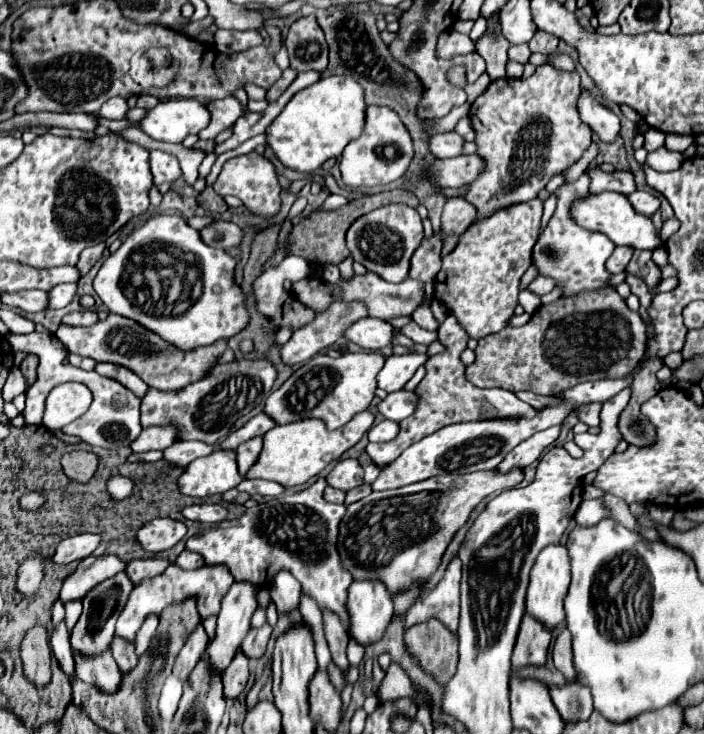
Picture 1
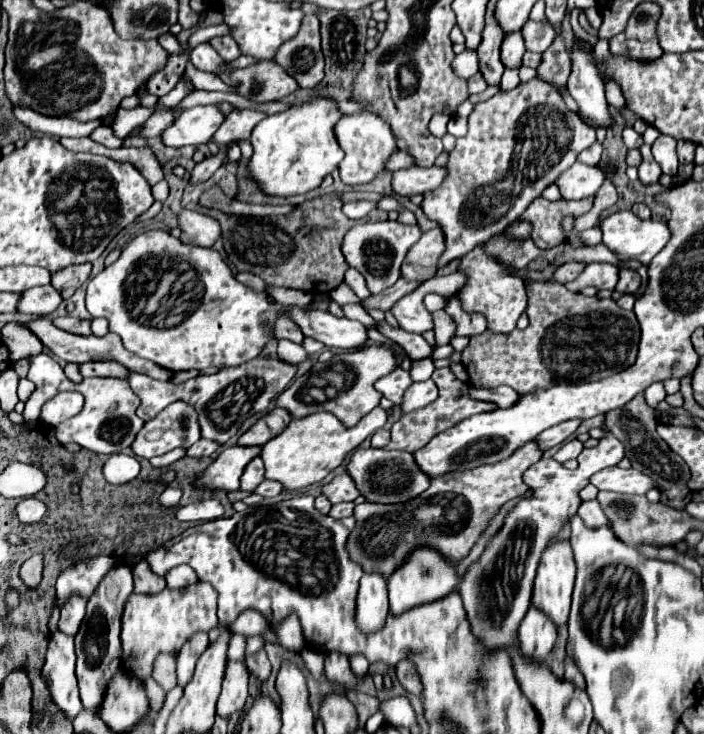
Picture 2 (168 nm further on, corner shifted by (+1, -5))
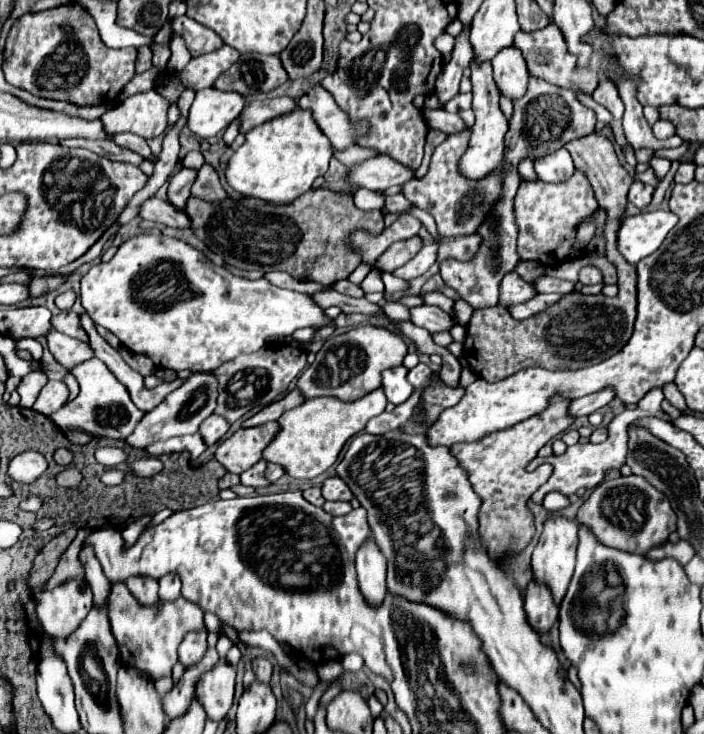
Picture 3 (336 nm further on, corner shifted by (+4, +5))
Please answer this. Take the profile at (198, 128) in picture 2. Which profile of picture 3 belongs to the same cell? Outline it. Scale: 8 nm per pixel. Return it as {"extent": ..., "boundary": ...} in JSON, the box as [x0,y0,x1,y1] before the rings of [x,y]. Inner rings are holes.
{"extent":[188,88,246,138],"boundary":[[[216,88],[198,90],[194,104],[188,110],[188,128],[198,138],[216,136],[236,120],[244,104],[246,100],[238,92],[222,92]]]}

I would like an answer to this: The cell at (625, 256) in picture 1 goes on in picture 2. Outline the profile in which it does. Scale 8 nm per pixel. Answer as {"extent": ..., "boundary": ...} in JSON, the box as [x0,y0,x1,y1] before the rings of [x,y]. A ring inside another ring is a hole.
{"extent":[565,262,619,292],"boundary":[[[591,262],[573,282],[567,282],[565,286],[571,292],[579,292],[587,286],[595,286],[597,290],[613,290],[617,284],[617,274],[619,274],[619,268],[613,264]]]}

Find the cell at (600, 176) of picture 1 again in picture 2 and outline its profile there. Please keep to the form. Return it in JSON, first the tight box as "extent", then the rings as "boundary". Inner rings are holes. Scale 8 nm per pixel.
{"extent":[555,162,603,200],"boundary":[[[575,162],[555,180],[555,184],[559,186],[559,192],[565,200],[581,200],[595,196],[603,184],[603,172],[597,166]]]}

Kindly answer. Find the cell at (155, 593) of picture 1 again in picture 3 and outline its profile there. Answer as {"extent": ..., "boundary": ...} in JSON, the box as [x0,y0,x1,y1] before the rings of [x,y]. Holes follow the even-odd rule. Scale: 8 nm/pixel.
{"extent":[108,582,206,678],"boundary":[[[124,582],[112,586],[108,608],[110,608],[108,616],[110,616],[110,624],[112,624],[112,634],[116,636],[122,664],[128,664],[130,668],[146,672],[152,678],[170,676],[172,666],[178,662],[176,648],[190,630],[206,630],[204,610],[198,604],[180,596],[174,602],[158,600],[152,606],[142,606],[130,594],[130,590],[126,588]]]}

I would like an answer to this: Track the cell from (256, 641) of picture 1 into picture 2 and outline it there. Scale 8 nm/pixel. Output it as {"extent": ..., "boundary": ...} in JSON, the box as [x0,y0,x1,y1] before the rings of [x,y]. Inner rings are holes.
{"extent":[245,650,271,682],"boundary":[[[265,650],[257,652],[255,656],[249,656],[249,658],[245,660],[245,666],[249,668],[249,672],[251,672],[259,682],[267,680],[267,678],[269,678],[269,674],[271,674],[271,662],[267,660]]]}

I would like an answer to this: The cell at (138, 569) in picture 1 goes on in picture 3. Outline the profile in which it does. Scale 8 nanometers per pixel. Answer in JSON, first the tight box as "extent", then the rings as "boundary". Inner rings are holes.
{"extent":[126,576,158,604],"boundary":[[[132,576],[126,580],[130,592],[138,598],[140,604],[156,604],[158,600],[158,580],[148,576]]]}

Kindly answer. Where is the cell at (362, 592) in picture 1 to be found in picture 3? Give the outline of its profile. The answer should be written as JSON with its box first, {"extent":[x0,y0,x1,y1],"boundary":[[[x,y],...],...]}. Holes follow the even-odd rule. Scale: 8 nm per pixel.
{"extent":[356,538,388,606],"boundary":[[[368,538],[356,556],[358,584],[364,600],[370,606],[380,606],[388,594],[386,590],[386,560],[372,538]]]}

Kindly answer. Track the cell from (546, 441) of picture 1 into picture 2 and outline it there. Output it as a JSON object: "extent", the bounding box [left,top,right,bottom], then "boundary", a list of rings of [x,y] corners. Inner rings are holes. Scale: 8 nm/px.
{"extent":[535,418,583,450],"boundary":[[[573,418],[573,420],[561,422],[561,424],[557,424],[557,426],[551,426],[549,430],[541,432],[539,438],[535,438],[535,442],[539,444],[541,450],[549,450],[549,448],[553,448],[553,446],[565,442],[567,438],[571,438],[571,436],[575,434],[575,430],[579,428],[581,422],[583,422],[581,418]]]}

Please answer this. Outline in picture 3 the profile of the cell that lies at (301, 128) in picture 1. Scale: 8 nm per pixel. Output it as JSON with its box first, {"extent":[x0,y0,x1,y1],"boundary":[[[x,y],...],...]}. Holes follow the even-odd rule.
{"extent":[226,108,332,204],"boundary":[[[296,108],[288,114],[268,120],[266,124],[254,126],[250,132],[246,132],[246,142],[234,152],[234,156],[228,162],[226,180],[236,192],[242,192],[246,196],[254,196],[254,198],[260,198],[260,200],[266,200],[272,204],[290,204],[292,200],[296,200],[298,196],[308,192],[312,188],[312,182],[318,176],[326,174],[330,158],[332,158],[332,144],[324,136],[324,132],[318,128],[318,124],[312,116],[312,110]]]}

